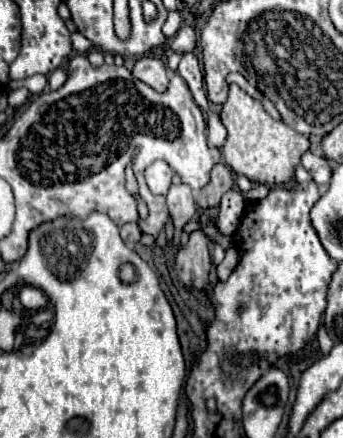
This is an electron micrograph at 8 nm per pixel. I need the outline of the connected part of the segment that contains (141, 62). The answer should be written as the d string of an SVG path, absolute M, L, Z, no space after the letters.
M147 56L147 58L139 58L135 62L133 68L133 76L139 78L141 82L145 82L147 86L151 86L157 92L165 92L169 78L167 78L167 66L155 58L155 56Z

